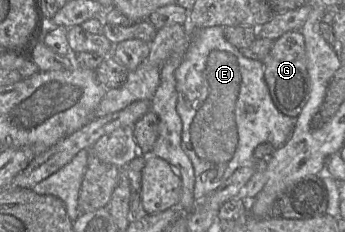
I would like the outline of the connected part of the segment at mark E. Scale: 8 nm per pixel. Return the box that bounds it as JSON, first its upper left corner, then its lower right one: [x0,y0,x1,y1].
[176,26,296,201]

